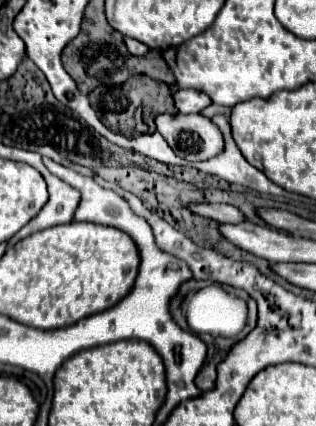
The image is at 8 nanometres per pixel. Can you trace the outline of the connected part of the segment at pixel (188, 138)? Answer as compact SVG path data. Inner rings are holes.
M160 114L156 128L170 148L190 162L208 160L222 152L218 126L202 114Z

